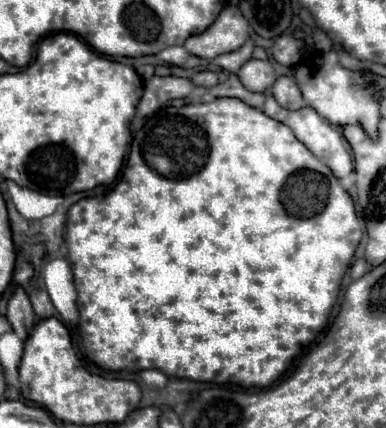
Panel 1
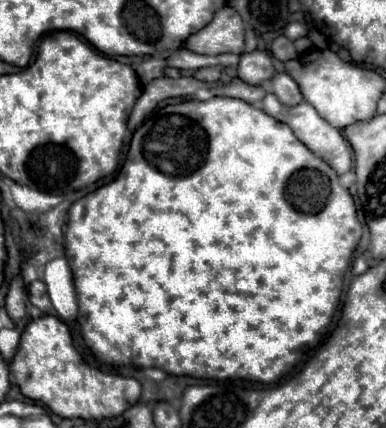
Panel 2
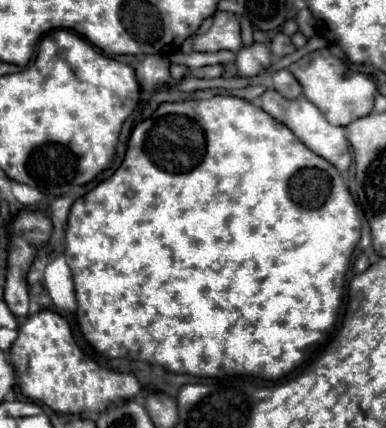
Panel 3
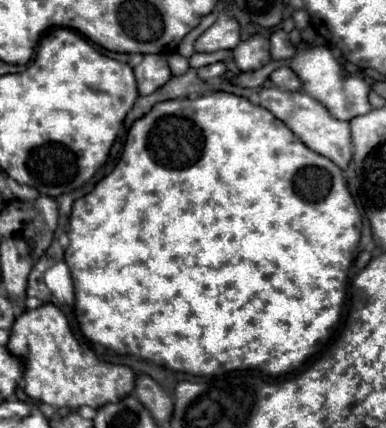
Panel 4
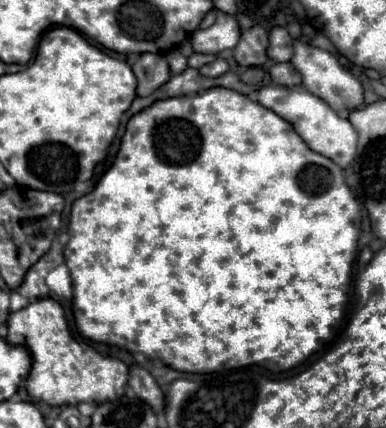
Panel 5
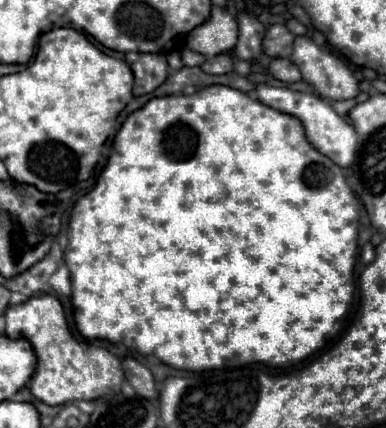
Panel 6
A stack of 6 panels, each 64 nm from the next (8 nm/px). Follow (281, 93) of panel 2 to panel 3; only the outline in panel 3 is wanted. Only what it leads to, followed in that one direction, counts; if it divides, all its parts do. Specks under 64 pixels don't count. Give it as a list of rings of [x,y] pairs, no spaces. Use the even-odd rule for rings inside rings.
[[[278,70],[272,74],[272,86],[276,92],[280,92],[288,100],[298,100],[302,98],[302,90],[298,80],[288,72],[288,70]]]

